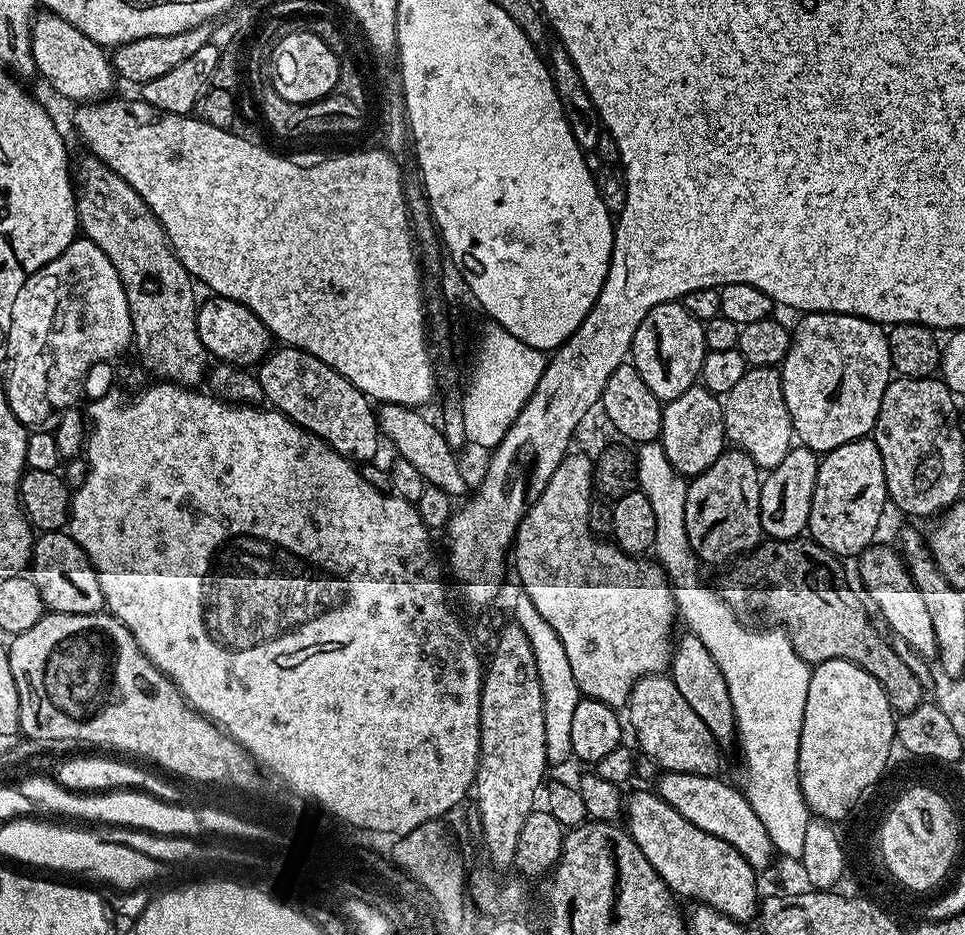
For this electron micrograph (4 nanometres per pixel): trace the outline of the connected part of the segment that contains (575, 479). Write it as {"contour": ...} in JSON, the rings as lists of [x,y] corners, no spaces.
{"contour":[[[569,454],[565,456],[564,461],[558,466],[558,470],[554,470],[554,478],[550,478],[550,482],[546,482],[546,490],[542,490],[542,494],[528,509],[518,526],[514,541],[514,560],[516,556],[516,576],[520,579],[521,586],[524,587],[521,588],[523,595],[528,596],[530,602],[534,602],[534,610],[538,610],[538,614],[542,614],[542,618],[546,618],[546,622],[550,622],[550,626],[554,630],[554,634],[558,634],[562,646],[566,646],[566,658],[570,658],[570,670],[574,670],[574,682],[578,682],[581,697],[606,702],[606,706],[620,710],[627,705],[629,698],[631,698],[632,688],[637,680],[641,680],[644,676],[655,676],[663,673],[671,665],[674,655],[672,627],[678,624],[678,613],[672,586],[668,583],[668,576],[659,563],[653,562],[651,559],[649,559],[650,561],[644,560],[648,558],[637,558],[635,555],[623,552],[621,548],[616,547],[615,543],[593,533],[587,524],[587,515],[590,514],[591,504],[594,501],[593,463],[594,460],[591,455],[575,456],[575,454]]]}

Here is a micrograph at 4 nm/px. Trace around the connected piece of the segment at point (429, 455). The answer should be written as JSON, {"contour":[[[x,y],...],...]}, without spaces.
{"contour":[[[398,403],[380,404],[376,415],[381,435],[393,442],[397,455],[401,459],[417,467],[427,485],[440,488],[451,498],[460,495],[463,497],[467,493],[466,480],[458,468],[457,455],[450,450],[441,429],[420,414],[422,413],[417,409],[404,407]]]}

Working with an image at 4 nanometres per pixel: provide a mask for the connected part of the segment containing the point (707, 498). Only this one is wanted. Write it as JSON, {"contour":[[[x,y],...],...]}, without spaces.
{"contour":[[[739,450],[721,452],[707,470],[691,477],[686,494],[686,534],[690,538],[690,546],[697,561],[705,565],[727,565],[761,543],[761,483],[761,469],[756,467],[747,454]]]}

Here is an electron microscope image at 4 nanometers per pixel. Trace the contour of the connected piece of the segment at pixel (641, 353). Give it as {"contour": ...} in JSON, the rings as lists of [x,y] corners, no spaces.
{"contour":[[[669,302],[659,304],[642,318],[638,330],[632,339],[630,362],[642,374],[642,382],[662,402],[678,398],[700,379],[704,361],[704,325],[694,319],[684,308],[683,303]]]}

